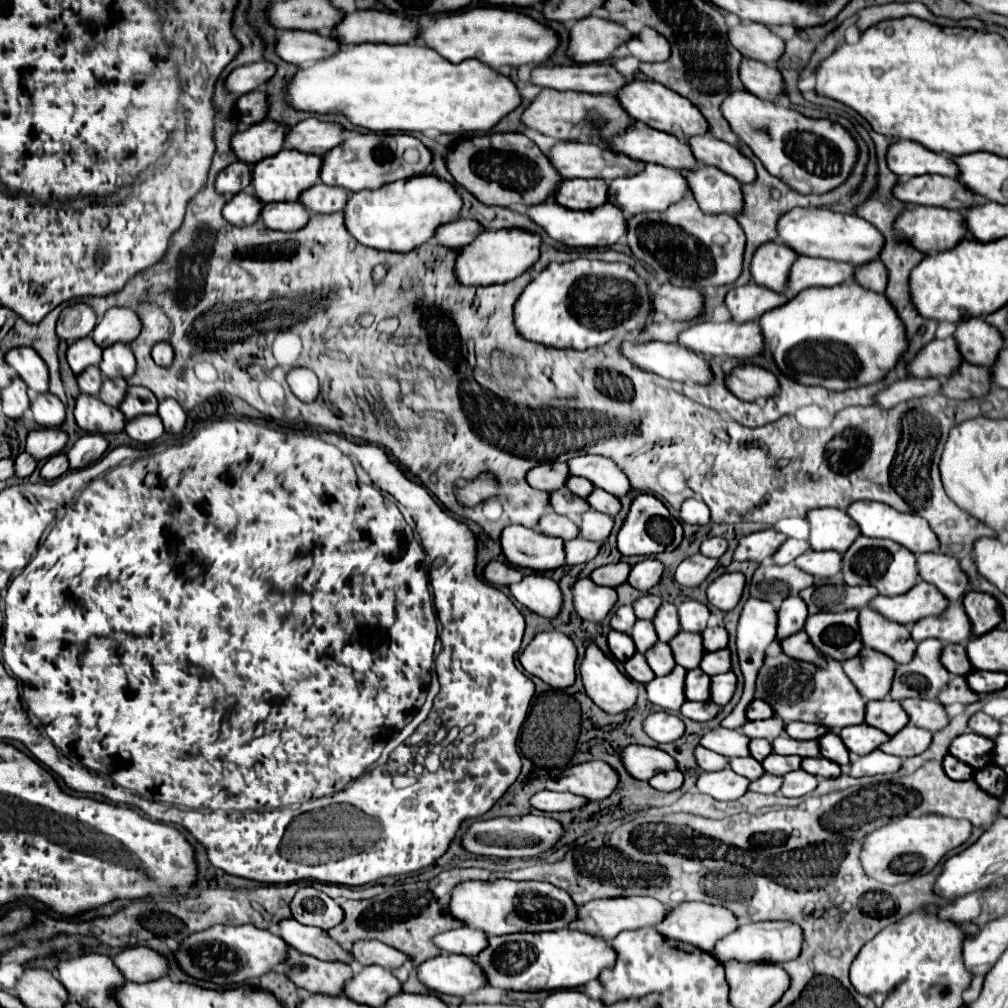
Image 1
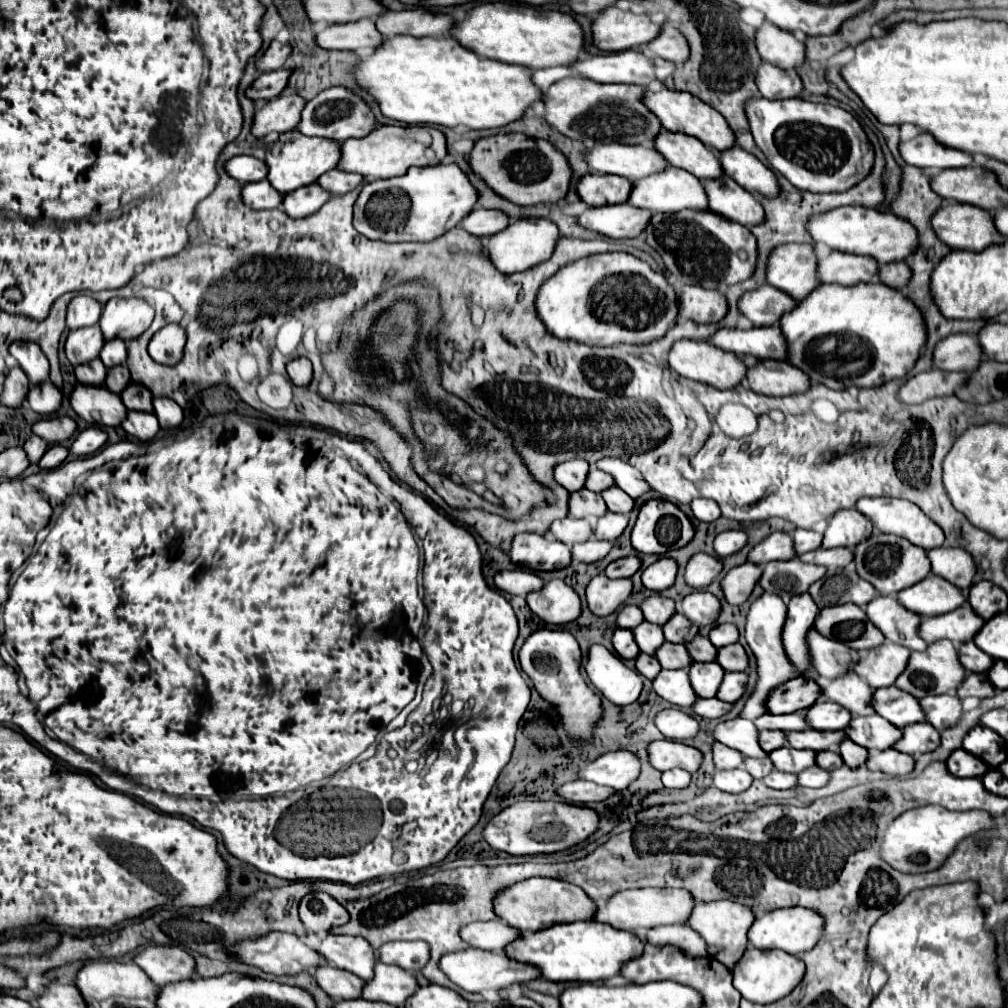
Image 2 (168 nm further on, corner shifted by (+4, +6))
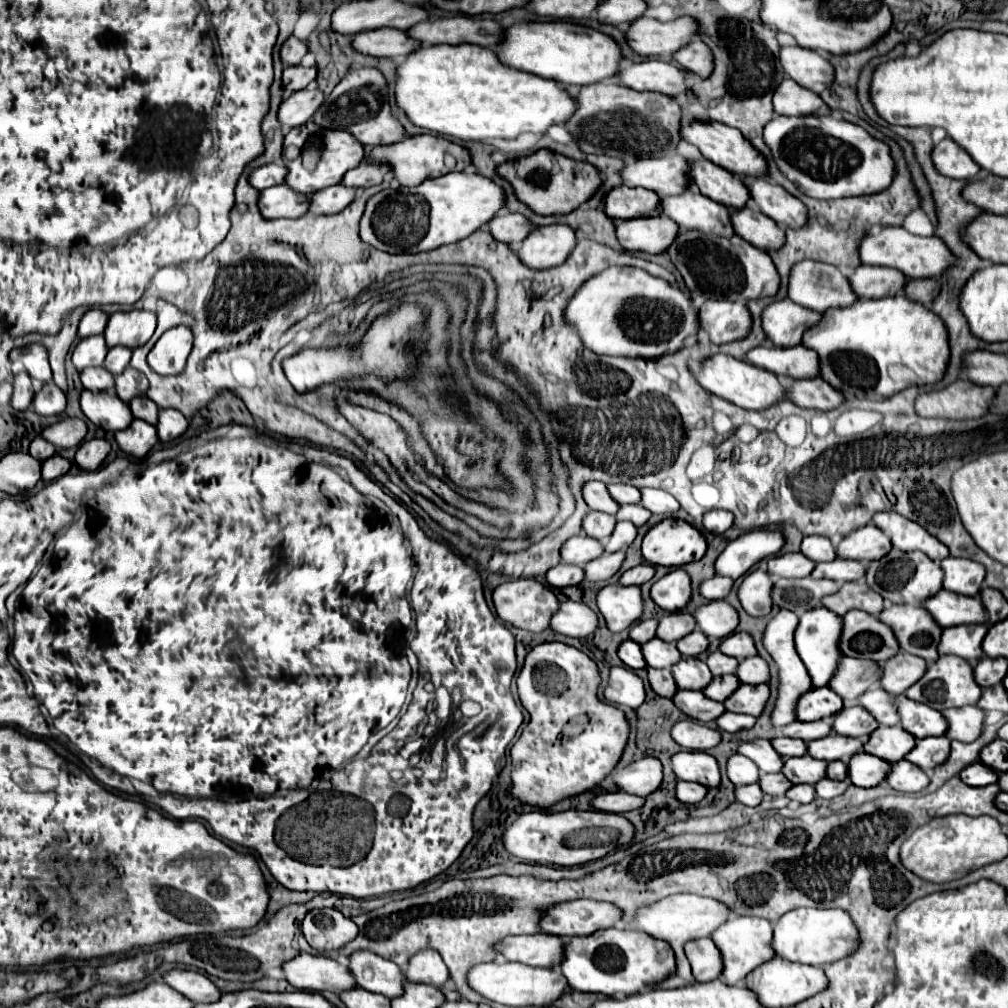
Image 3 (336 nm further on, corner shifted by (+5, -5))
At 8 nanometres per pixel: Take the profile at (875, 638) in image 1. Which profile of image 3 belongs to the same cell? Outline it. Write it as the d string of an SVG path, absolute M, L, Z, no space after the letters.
M887 605L879 621L889 625L899 641L901 651L935 661L935 641L939 641L941 627L931 621L931 615L919 605Z

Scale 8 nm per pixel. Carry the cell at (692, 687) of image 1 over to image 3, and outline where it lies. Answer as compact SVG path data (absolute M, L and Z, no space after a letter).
M723 675L723 677L713 677L711 683L701 689L701 693L713 701L725 701L737 687L739 687L737 677Z

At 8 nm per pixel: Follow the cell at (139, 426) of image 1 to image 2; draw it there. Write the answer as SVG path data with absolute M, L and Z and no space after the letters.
M128 412L126 420L122 422L122 428L130 436L138 438L140 442L152 440L158 434L158 430L160 430L158 418L154 414L150 414L150 412Z

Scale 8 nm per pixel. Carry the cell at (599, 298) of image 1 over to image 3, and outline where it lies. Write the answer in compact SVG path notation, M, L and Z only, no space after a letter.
M621 265L607 267L605 271L597 273L595 277L589 277L567 301L563 319L569 327L573 327L579 333L583 345L597 355L623 355L623 357L655 359L655 357L663 357L663 355L677 351L685 337L697 335L697 331L699 331L697 311L691 309L689 299L679 289L673 289L665 279L653 277L643 269L621 267Z

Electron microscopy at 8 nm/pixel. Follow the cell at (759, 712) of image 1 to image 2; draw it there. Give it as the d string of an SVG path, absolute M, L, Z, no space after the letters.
M794 678L782 686L778 686L766 706L770 714L788 714L802 708L812 706L820 698L820 688L816 682L808 682L808 678Z

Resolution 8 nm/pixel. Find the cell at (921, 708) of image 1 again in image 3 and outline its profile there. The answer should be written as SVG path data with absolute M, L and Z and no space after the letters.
M959 707L959 709L945 709L941 715L947 721L947 731L945 737L971 743L979 737L981 733L981 723L983 723L983 711L975 707Z

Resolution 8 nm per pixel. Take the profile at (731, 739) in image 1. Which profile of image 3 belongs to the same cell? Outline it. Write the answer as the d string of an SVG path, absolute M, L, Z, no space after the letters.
M751 739L747 743L741 743L737 747L737 753L749 757L763 773L779 773L783 767L783 759L775 753L767 739Z

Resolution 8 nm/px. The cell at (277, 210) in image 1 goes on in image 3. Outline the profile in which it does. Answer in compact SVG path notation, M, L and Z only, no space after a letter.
M335 185L331 189L321 189L319 193L311 193L309 199L309 211L311 215L333 215L343 211L353 201L355 189L343 189L341 185Z

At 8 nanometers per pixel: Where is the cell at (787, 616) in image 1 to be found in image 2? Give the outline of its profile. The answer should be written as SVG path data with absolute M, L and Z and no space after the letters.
M810 594L794 596L788 604L788 618L782 634L782 642L786 648L788 658L796 668L810 670L808 666L808 646L804 646L804 634L808 634L810 628L814 628L816 614L820 614L820 608L816 602L812 602Z

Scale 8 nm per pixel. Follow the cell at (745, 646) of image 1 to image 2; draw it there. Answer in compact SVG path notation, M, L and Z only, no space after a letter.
M764 592L750 608L748 612L748 622L746 622L746 640L752 648L752 652L756 654L758 660L758 684L756 690L752 692L752 696L748 698L744 710L742 710L742 718L748 720L756 720L762 714L766 714L768 710L764 710L764 698L768 698L768 694L778 686L784 684L786 680L790 680L794 674L792 670L796 670L792 666L792 662L788 662L788 656L784 654L784 646L780 642L780 630L784 628L784 618L788 614L788 606L782 602L780 596L776 594L768 594Z

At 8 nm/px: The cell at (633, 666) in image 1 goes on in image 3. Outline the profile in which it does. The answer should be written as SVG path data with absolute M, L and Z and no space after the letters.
M647 669L647 679L651 689L661 697L671 697L675 693L675 681L671 677L669 669Z

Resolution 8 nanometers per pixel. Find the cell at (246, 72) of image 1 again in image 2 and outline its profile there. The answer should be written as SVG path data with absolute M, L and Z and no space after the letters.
M274 40L270 44L270 48L266 50L266 54L258 60L258 70L268 72L268 70L278 70L284 66L286 58L292 54L292 46L290 44L282 44L278 40Z

